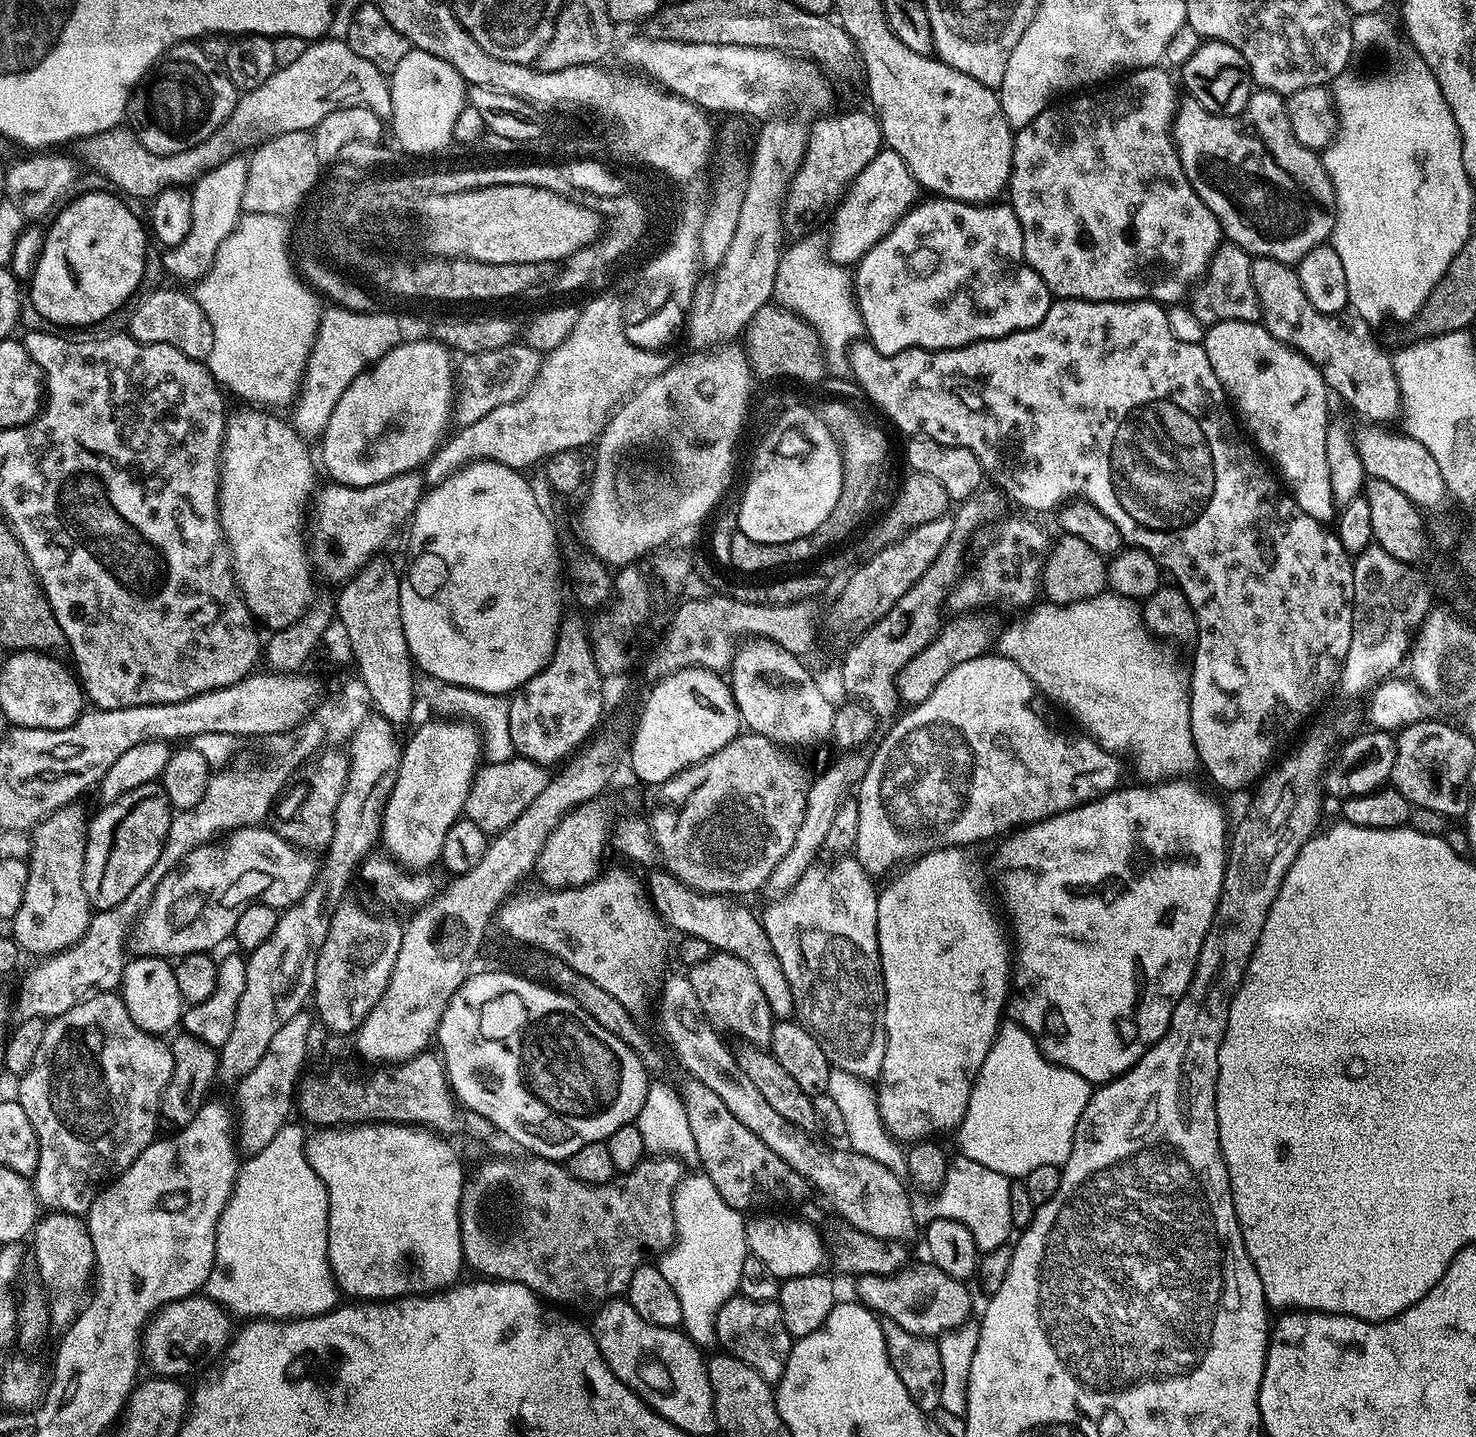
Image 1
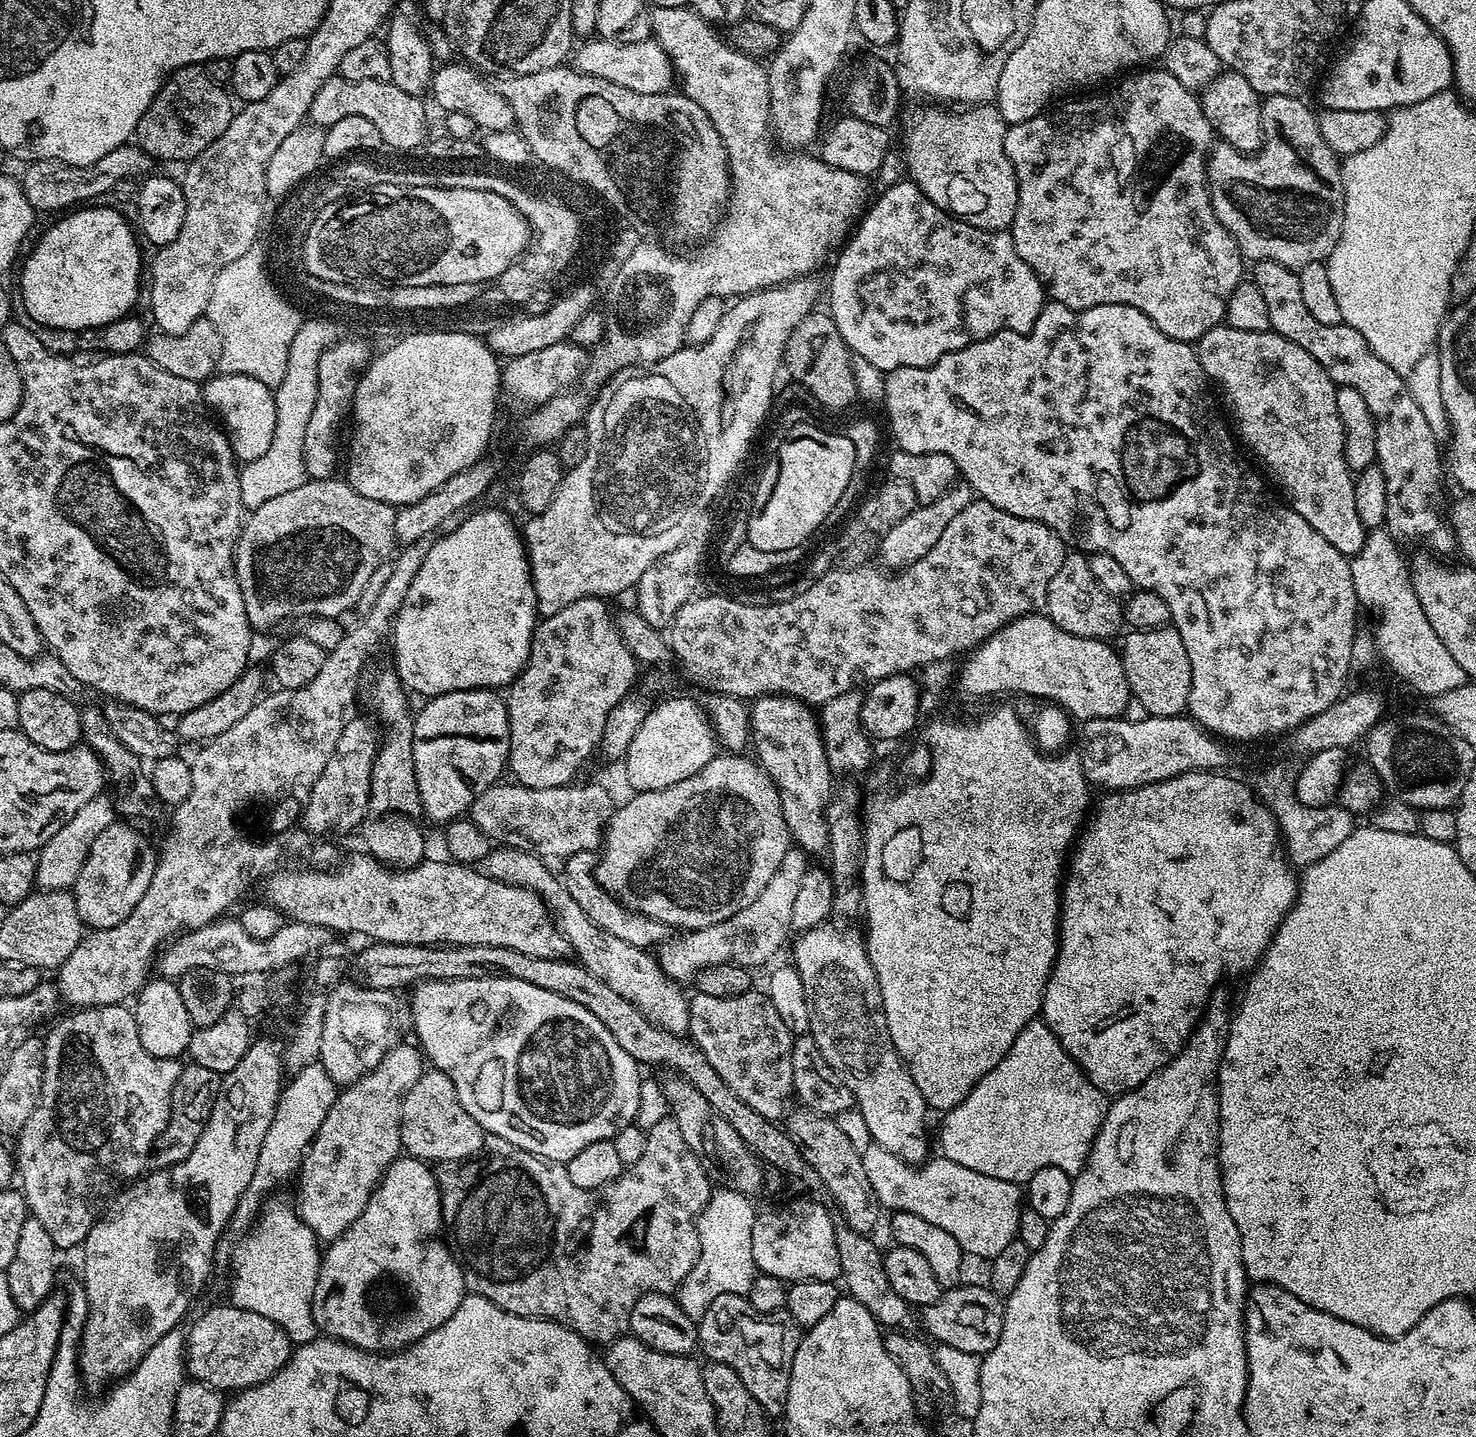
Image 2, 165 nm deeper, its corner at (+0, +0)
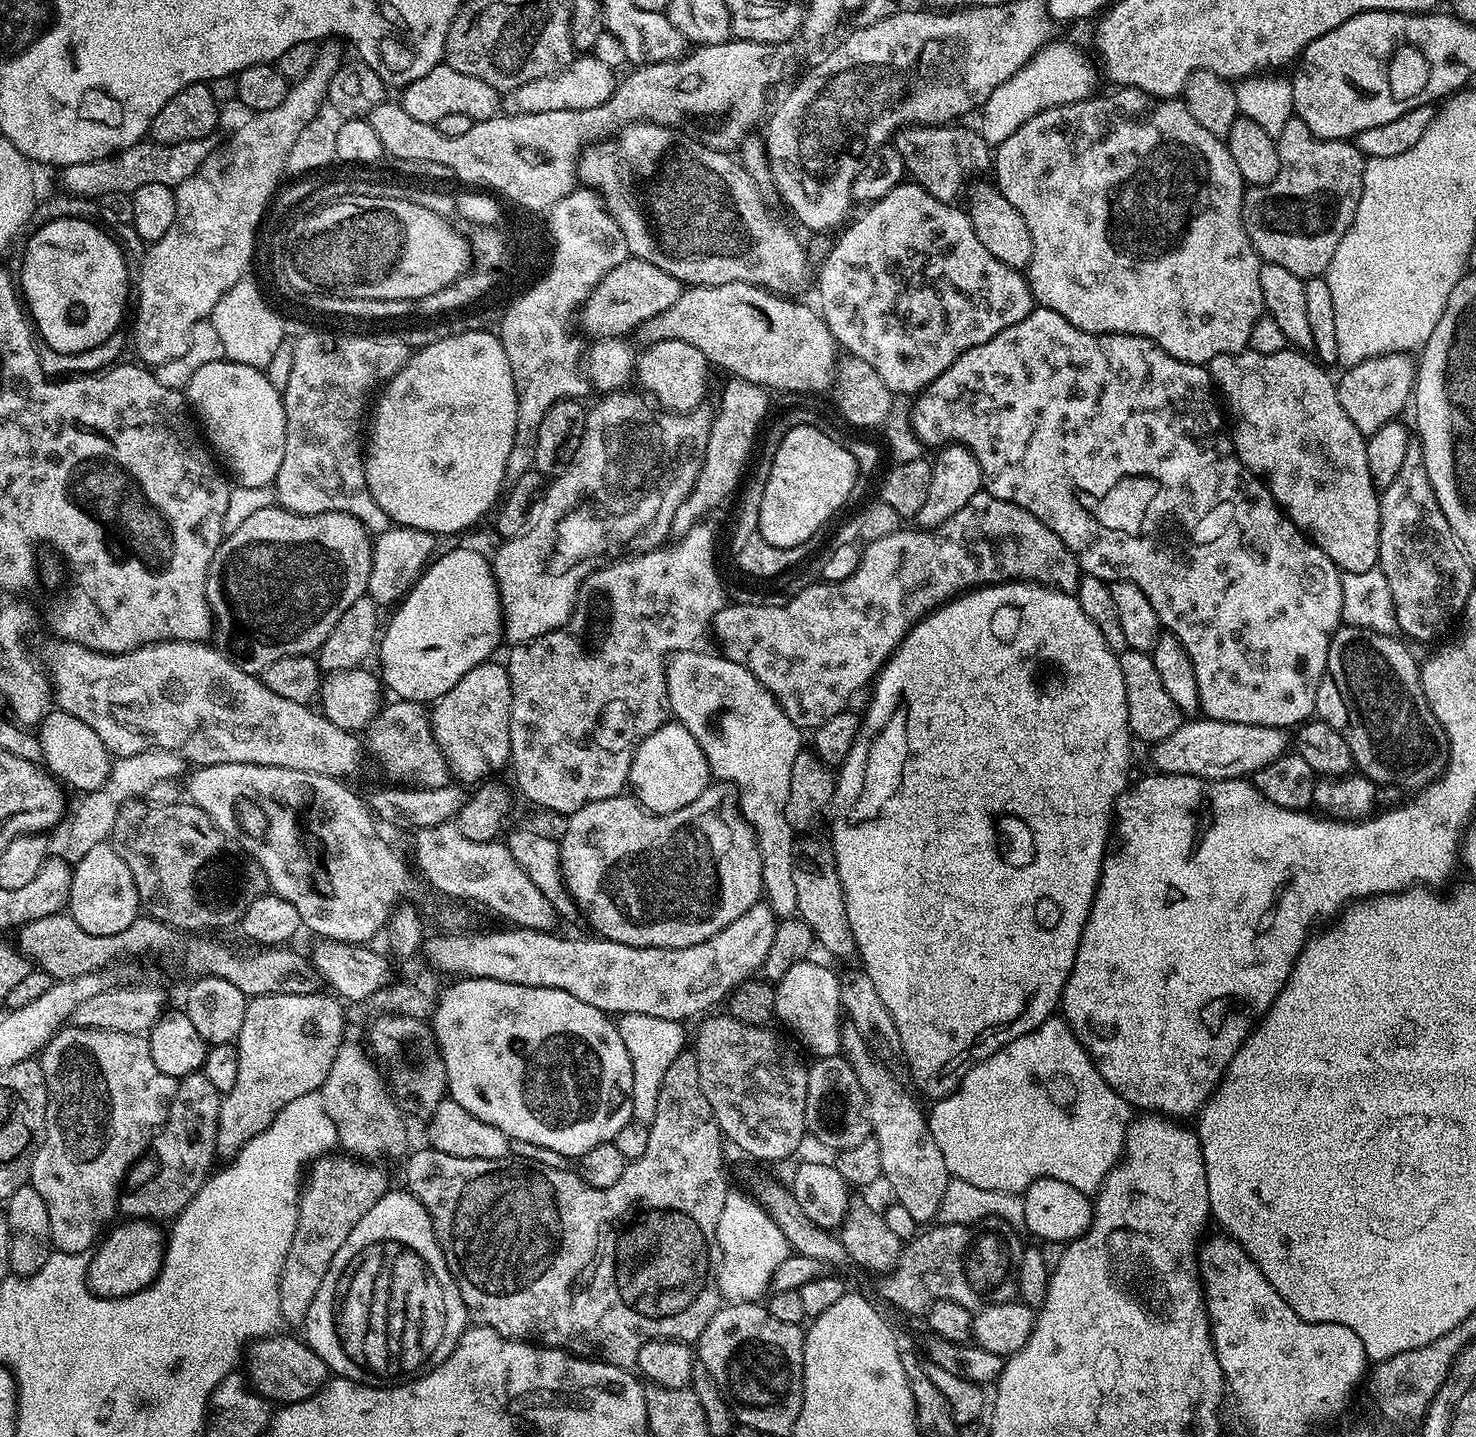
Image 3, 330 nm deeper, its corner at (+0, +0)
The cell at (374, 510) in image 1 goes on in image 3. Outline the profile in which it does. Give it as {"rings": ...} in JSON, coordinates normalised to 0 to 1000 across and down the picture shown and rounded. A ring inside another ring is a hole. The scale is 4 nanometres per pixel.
{"rings":[[[189,352],[175,356],[175,357],[170,358],[169,360],[164,363],[164,366],[161,369],[152,372],[141,395],[140,416],[144,423],[146,439],[148,443],[149,440],[150,444],[152,445],[152,450],[151,449],[151,450],[154,452],[160,462],[167,468],[178,469],[180,466],[180,463],[183,463],[183,461],[188,461],[188,458],[207,457],[213,454],[218,446],[224,441],[224,438],[226,438],[229,430],[232,430],[232,427],[234,427],[234,424],[237,424],[237,421],[243,419],[243,416],[249,413],[253,378],[253,374],[249,368],[247,367],[247,365],[243,363],[243,360],[240,360],[234,356],[219,356],[218,358],[205,359]]]}

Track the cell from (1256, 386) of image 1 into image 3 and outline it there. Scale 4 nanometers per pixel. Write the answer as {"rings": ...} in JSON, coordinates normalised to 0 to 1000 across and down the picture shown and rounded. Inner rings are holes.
{"rings":[[[848,244],[825,246],[817,255],[828,278],[829,275],[832,280],[831,289],[833,292],[835,289],[837,294],[833,298],[837,318],[846,328],[856,333],[867,356],[905,392],[909,399],[921,399],[933,395],[935,392],[935,347],[925,322],[927,307],[920,296],[915,294],[912,285],[909,285],[905,264],[900,262],[900,257],[881,244],[866,246],[852,246]]]}

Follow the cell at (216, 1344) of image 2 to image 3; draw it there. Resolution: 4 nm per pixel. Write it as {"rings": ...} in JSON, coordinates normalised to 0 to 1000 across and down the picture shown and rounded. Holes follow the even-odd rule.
{"rings":[[[188,928],[174,932],[167,941],[167,962],[180,974],[182,976],[188,974],[186,976],[190,978],[209,974],[213,971],[224,960],[221,948],[218,948],[218,945],[213,942],[209,935],[205,932],[200,932],[198,930],[192,929]]]}

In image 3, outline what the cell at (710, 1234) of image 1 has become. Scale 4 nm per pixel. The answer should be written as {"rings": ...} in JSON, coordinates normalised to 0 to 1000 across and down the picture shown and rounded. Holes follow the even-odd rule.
{"rings":[[[494,829],[492,839],[489,839],[489,848],[486,848],[486,882],[484,887],[491,905],[512,906],[521,898],[524,884],[530,881],[535,869],[530,856],[524,853],[523,848],[512,835],[502,830]]]}

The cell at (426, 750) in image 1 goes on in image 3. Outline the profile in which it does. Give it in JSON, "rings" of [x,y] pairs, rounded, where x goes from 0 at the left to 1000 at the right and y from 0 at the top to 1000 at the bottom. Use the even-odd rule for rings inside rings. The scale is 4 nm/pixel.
{"rings":[[[329,461],[321,463],[311,473],[299,487],[291,493],[293,511],[301,525],[304,538],[312,546],[325,546],[335,537],[345,534],[346,522],[346,491],[347,481],[344,466],[341,461]]]}

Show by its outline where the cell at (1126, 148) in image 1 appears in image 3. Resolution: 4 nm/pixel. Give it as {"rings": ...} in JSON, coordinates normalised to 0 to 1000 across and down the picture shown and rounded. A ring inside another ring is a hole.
{"rings":[[[764,60],[757,61],[753,63],[756,64],[752,65],[751,67],[743,65],[739,67],[737,70],[731,70],[727,72],[720,72],[716,75],[709,75],[708,78],[705,78],[701,82],[698,82],[698,85],[690,88],[690,90],[687,90],[687,93],[684,93],[684,96],[682,96],[674,104],[674,130],[680,136],[682,141],[684,141],[684,143],[687,143],[687,146],[690,146],[690,149],[692,149],[692,152],[695,152],[695,160],[698,160],[699,179],[695,187],[695,194],[696,196],[696,201],[699,203],[700,209],[701,209],[704,214],[714,216],[714,219],[720,219],[720,221],[722,221],[722,224],[725,224],[725,227],[728,227],[730,230],[736,230],[741,232],[745,232],[747,231],[762,231],[766,234],[776,234],[776,235],[779,235],[783,239],[787,241],[787,244],[790,244],[790,246],[793,246],[801,252],[817,255],[825,246],[836,246],[837,245],[843,244],[843,243],[846,242],[847,230],[850,227],[850,224],[852,224],[852,221],[857,219],[855,199],[854,198],[854,184],[855,182],[854,177],[851,176],[851,172],[848,170],[843,159],[841,141],[843,140],[844,129],[841,121],[839,118],[839,116],[836,116],[836,110],[833,107],[831,100],[830,100],[827,95],[820,93],[820,90],[817,90],[817,88],[812,88],[812,85],[806,79],[806,77],[802,74],[801,69],[784,68],[780,67],[778,64],[774,64],[772,61],[765,61]]]}

